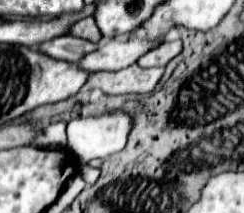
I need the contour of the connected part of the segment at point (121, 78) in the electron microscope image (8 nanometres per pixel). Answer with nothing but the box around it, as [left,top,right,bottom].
[88,63,164,95]

